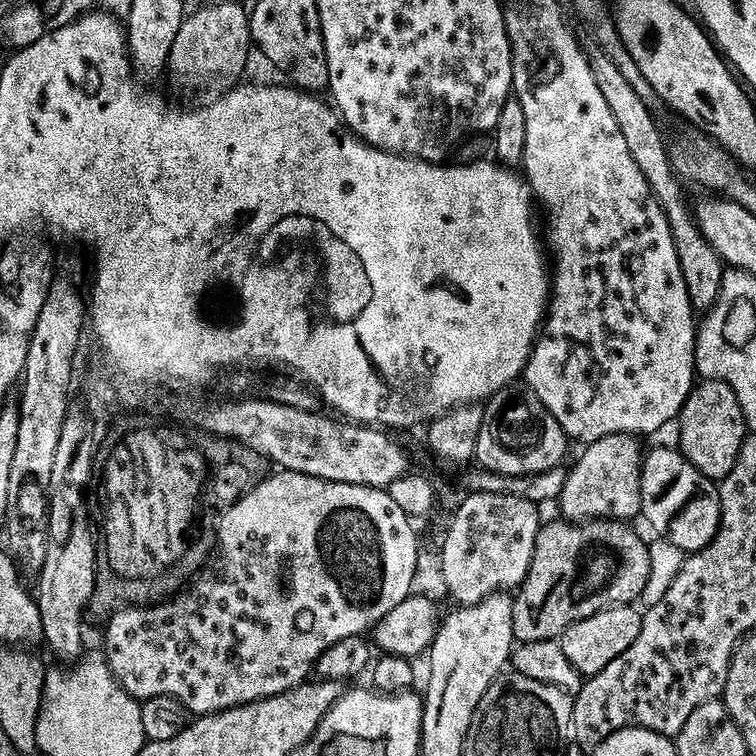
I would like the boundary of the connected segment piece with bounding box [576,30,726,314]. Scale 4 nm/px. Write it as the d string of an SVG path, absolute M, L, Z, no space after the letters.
M591 31L576 32L576 40L588 54L590 71L594 73L594 82L602 98L606 98L606 106L610 106L610 114L614 114L614 122L618 122L618 130L622 130L622 138L626 138L626 147L634 154L634 162L652 187L656 200L668 219L668 225L674 238L674 250L678 250L678 266L682 266L682 278L686 278L686 290L690 294L690 302L697 313L704 314L718 298L718 290L722 282L726 265L720 256L706 242L702 230L696 225L693 209L684 201L684 192L680 189L682 180L673 171L668 158L665 137L660 137L660 128L652 117L653 109L638 98L637 91L631 85L631 79L621 71L621 65L615 64L606 56L597 44Z

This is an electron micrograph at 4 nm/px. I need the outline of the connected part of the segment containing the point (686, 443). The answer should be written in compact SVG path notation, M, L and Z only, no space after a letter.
M701 379L680 407L679 424L678 449L681 455L706 478L715 482L724 480L726 474L734 470L734 462L738 462L738 450L742 450L742 442L749 433L742 407L731 386L726 381Z

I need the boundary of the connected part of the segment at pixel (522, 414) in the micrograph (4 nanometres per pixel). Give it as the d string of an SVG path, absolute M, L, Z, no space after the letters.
M513 382L506 385L488 397L483 409L482 430L474 453L479 467L503 476L533 476L535 472L557 468L564 462L570 447L569 438L528 384Z

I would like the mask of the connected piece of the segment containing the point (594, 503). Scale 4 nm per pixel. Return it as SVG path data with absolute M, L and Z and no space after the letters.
M626 432L598 438L592 444L584 444L584 453L567 469L564 485L558 497L559 515L568 522L581 520L623 520L641 515L640 467L641 441Z

